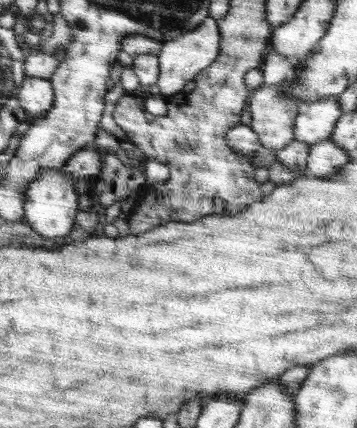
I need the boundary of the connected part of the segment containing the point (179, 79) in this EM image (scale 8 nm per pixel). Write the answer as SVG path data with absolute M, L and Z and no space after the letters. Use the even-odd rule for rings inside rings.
M208 16L191 32L177 37L175 40L162 43L162 50L157 56L160 74L157 78L158 82L156 82L158 90L160 90L160 96L164 98L180 97L184 85L195 80L196 76L204 71L204 68L208 68L214 63L220 51L220 40L218 21Z

